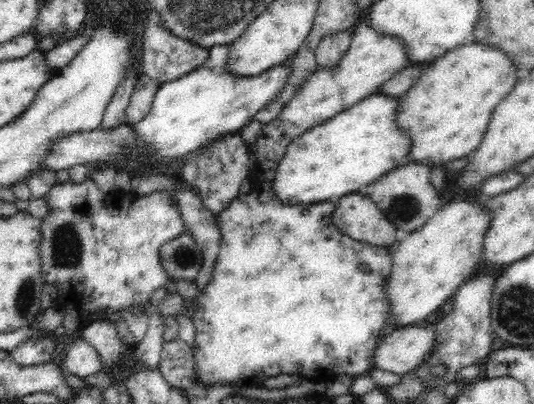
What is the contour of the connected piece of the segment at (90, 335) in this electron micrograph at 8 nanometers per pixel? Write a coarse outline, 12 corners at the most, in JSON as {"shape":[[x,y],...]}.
{"shape":[[108,320],[91,322],[80,336],[98,351],[108,373],[126,346]]}

